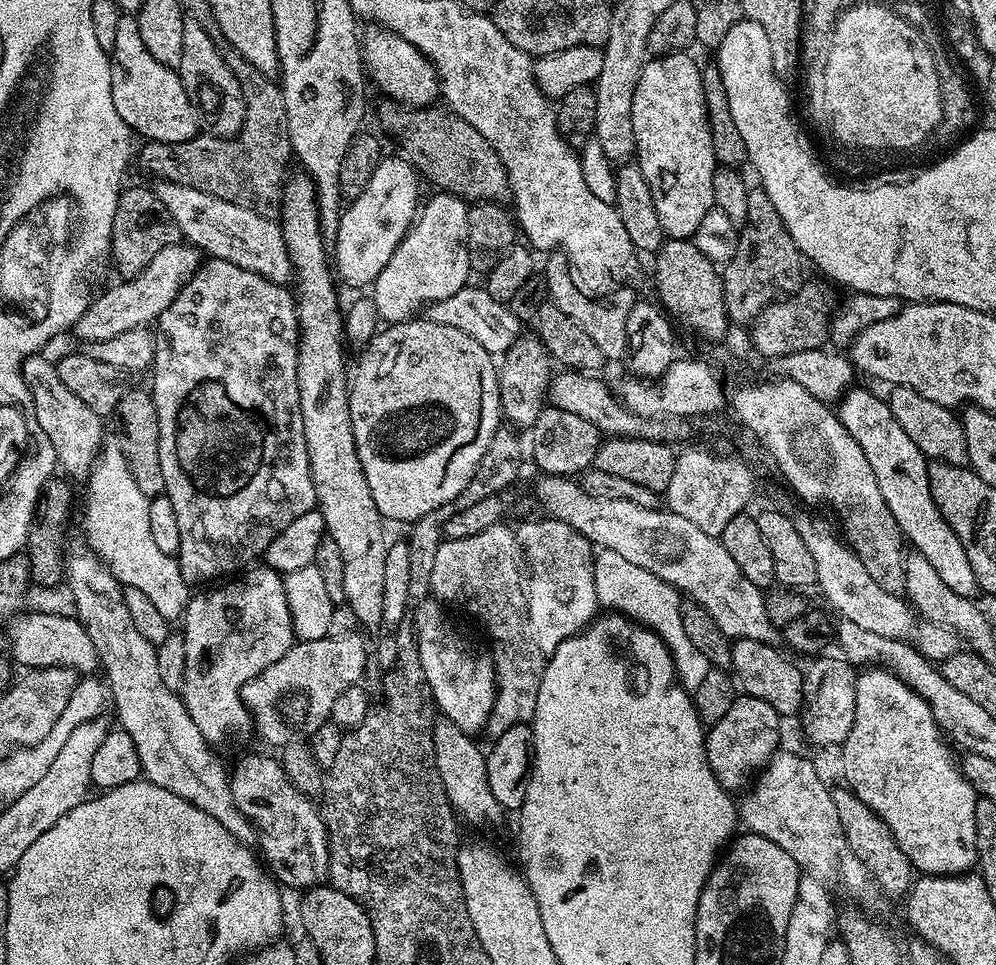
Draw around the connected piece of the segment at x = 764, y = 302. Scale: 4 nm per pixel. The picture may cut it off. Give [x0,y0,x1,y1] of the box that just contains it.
[723,186,806,325]

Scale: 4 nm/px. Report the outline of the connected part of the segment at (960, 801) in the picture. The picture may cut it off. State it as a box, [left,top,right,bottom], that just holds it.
[842,666,978,876]

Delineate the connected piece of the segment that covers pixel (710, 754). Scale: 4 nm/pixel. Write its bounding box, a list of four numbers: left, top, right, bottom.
[704,694,781,789]

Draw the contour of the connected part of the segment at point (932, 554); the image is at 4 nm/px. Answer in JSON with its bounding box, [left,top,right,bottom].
[838,387,980,597]

